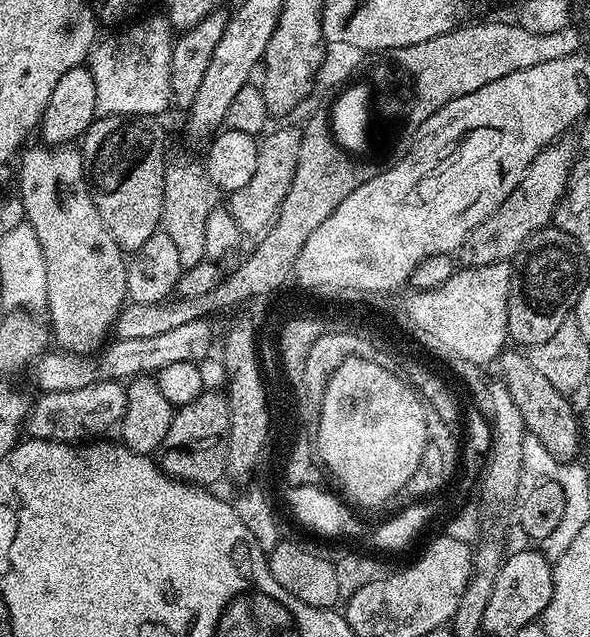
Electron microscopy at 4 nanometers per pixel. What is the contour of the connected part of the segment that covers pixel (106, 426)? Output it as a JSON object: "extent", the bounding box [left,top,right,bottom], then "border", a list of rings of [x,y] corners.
{"extent":[25,380,127,445],"border":[[[110,380],[81,390],[45,392],[40,400],[30,405],[26,416],[25,432],[33,440],[56,440],[62,444],[76,445],[103,438],[107,431],[114,429],[125,414],[127,389],[120,381]]]}

